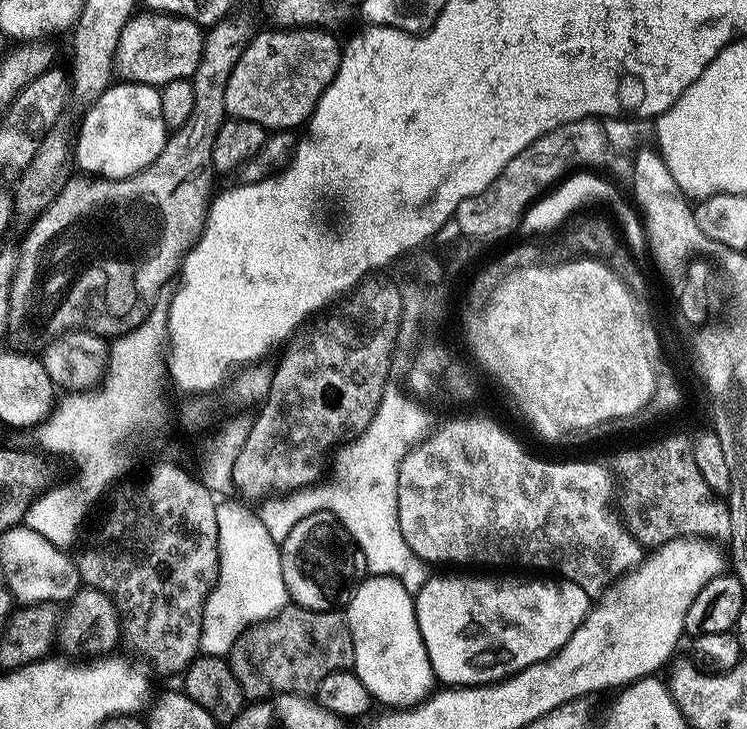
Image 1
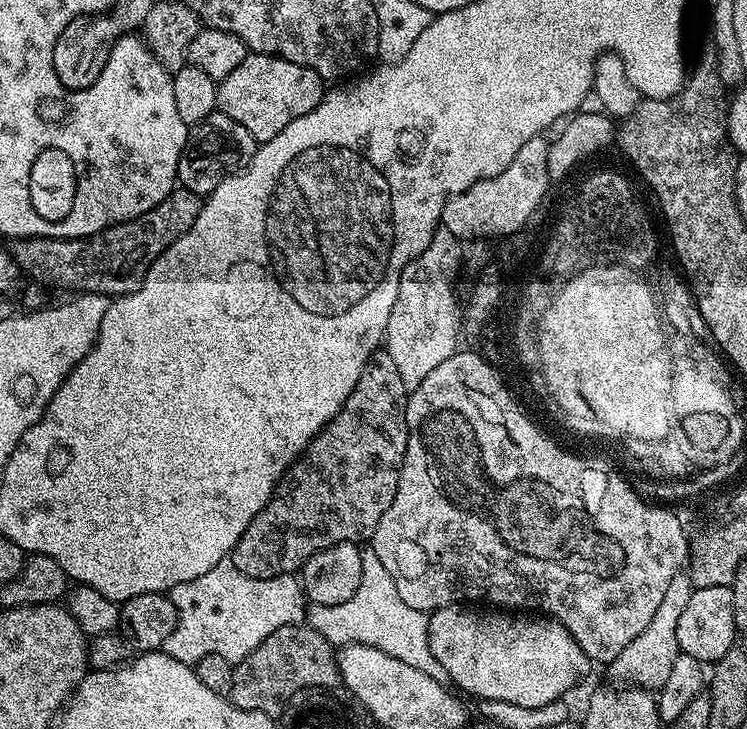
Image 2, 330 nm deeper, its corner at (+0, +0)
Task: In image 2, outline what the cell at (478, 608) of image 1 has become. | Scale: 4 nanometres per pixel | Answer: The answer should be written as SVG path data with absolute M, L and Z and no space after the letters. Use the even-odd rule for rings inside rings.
M463 603L451 604L445 608L440 608L436 612L428 616L428 645L434 654L434 658L438 658L438 662L442 666L445 677L450 681L453 680L457 684L455 687L461 693L469 692L472 696L477 696L477 701L497 700L498 702L514 702L514 706L526 706L533 708L534 706L546 706L546 702L554 702L561 698L567 697L568 691L579 682L584 676L584 671L590 667L588 655L582 650L582 646L578 646L578 642L574 642L574 638L570 634L570 630L566 626L562 626L557 620L549 618L544 614L513 614L508 610L488 610L492 612L479 612L479 607L465 606Z

